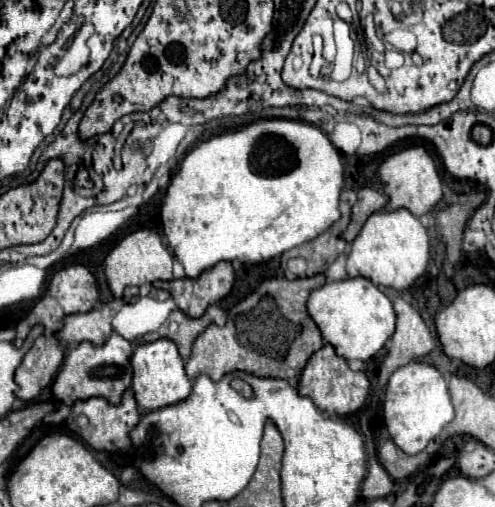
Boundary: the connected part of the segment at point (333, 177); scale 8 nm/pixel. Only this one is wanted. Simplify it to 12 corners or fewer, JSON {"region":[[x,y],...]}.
{"region":[[260,119],[200,141],[164,197],[190,279],[338,221],[322,129]]}

